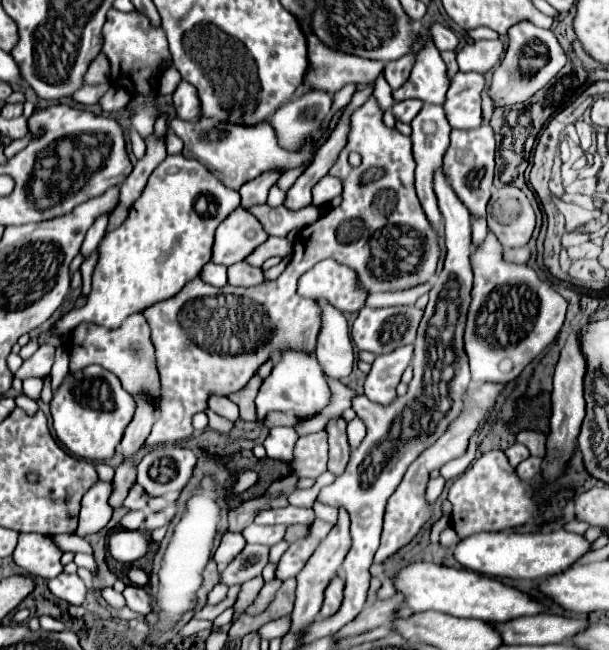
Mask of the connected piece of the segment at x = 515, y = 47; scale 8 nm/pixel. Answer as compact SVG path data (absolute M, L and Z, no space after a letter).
M522 20L508 30L508 36L510 36L510 44L508 44L506 56L502 58L500 68L494 70L492 86L488 90L494 104L500 104L500 106L528 100L534 92L546 86L566 64L566 54L560 48L554 32L548 28L540 28L536 24L530 24L528 20Z

